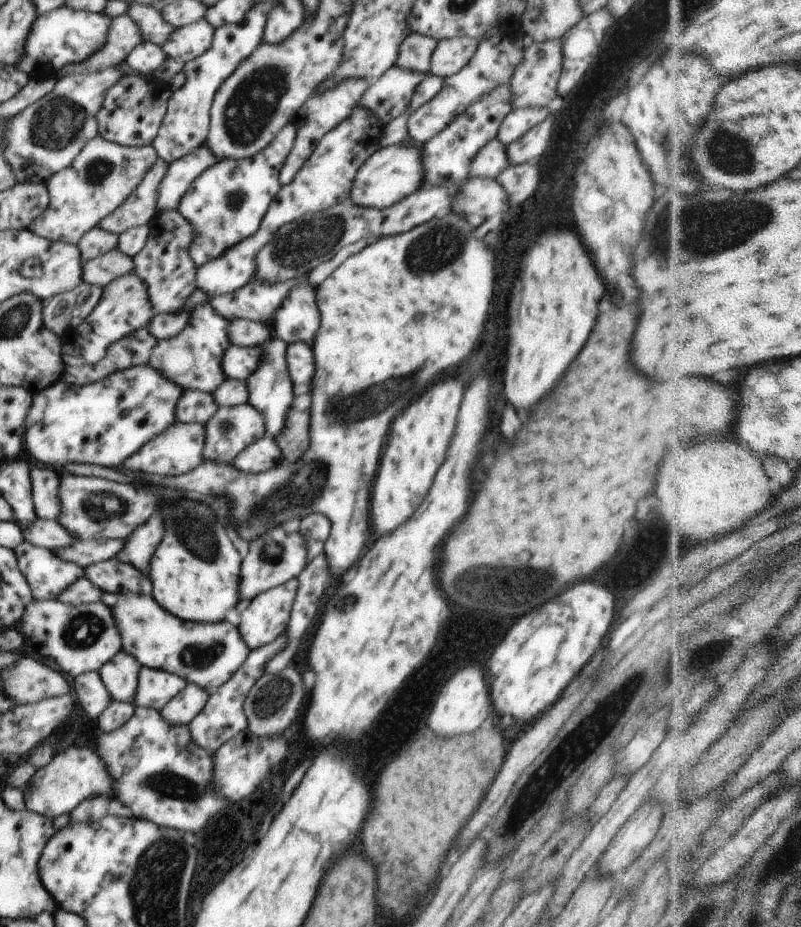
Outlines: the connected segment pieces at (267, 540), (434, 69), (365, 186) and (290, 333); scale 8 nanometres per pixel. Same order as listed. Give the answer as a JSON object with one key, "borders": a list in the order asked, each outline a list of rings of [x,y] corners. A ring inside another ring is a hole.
{"borders":[[[[282,527],[267,531],[266,535],[246,543],[246,546],[242,541],[239,549],[243,557],[238,583],[240,606],[272,587],[280,586],[291,578],[297,578],[308,564],[305,538],[300,533],[290,534]]],[[[458,36],[440,40],[430,60],[429,75],[446,79],[457,74],[470,62],[477,50],[474,39],[468,36]]],[[[407,137],[400,144],[386,148],[380,147],[364,162],[356,174],[356,180],[350,192],[350,200],[354,204],[364,207],[388,208],[396,204],[398,200],[409,197],[408,194],[415,192],[414,188],[422,186],[426,178],[422,150],[418,145],[412,146],[410,141]]],[[[298,284],[290,290],[288,298],[274,314],[274,332],[286,344],[304,342],[313,346],[314,336],[320,324],[316,308],[316,287],[312,284]]]]}

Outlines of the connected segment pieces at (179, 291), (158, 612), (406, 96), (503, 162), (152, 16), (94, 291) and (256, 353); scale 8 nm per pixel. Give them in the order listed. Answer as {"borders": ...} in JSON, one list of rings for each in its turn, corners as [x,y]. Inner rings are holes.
{"borders":[[[[178,210],[159,212],[149,224],[149,236],[144,248],[133,258],[136,276],[147,285],[148,300],[154,313],[178,314],[196,289],[196,266],[190,258],[190,244],[194,242],[194,230]]],[[[103,592],[101,602],[112,610],[118,632],[122,638],[122,652],[130,654],[141,667],[168,671],[177,674],[187,683],[202,687],[213,695],[244,664],[251,651],[242,640],[237,626],[230,622],[201,623],[185,621],[172,616],[165,608],[161,608],[150,596],[142,594],[108,594]]],[[[392,66],[381,78],[372,82],[356,106],[360,104],[368,108],[385,127],[408,110],[416,86],[426,76]]],[[[494,138],[484,148],[480,148],[480,152],[474,156],[467,177],[495,179],[509,166],[508,148]]],[[[130,2],[128,14],[132,21],[138,26],[142,40],[152,42],[158,46],[164,46],[164,42],[174,36],[174,26],[164,21],[159,11],[146,4]]],[[[84,281],[74,290],[52,297],[43,306],[43,326],[59,338],[74,332],[98,306],[102,294],[102,287]]],[[[231,345],[222,357],[221,367],[226,379],[246,381],[263,357],[262,346]]]]}

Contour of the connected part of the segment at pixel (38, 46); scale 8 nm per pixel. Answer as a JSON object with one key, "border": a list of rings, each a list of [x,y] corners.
{"border":[[[60,7],[34,20],[30,34],[26,36],[26,57],[19,67],[26,66],[31,78],[39,75],[52,75],[66,64],[82,62],[92,52],[104,48],[112,26],[112,18],[105,13]]]}

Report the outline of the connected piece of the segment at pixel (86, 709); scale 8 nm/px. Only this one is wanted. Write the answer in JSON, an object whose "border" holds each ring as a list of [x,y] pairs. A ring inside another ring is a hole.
{"border":[[[98,671],[74,677],[74,690],[81,710],[93,721],[98,721],[101,714],[112,702],[104,682],[100,680]]]}

